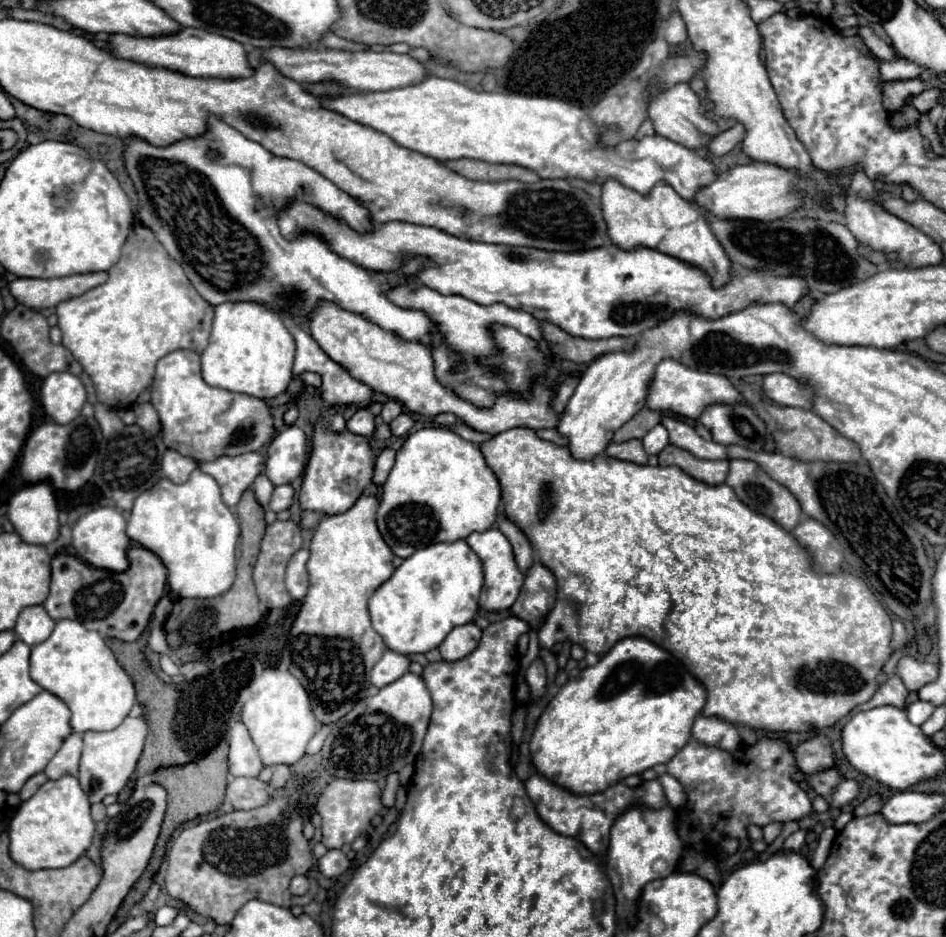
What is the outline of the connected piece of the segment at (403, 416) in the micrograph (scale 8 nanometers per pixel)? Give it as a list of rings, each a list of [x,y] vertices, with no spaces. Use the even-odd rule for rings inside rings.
[[[400,413],[400,415],[390,423],[390,431],[392,431],[392,435],[396,435],[396,437],[406,435],[412,427],[414,427],[414,419],[412,419],[408,413]]]

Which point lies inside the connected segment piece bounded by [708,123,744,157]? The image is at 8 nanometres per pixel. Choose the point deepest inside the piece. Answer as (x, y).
(724, 143)

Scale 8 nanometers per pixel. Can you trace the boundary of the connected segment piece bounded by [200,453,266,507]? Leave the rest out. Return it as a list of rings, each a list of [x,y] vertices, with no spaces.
[[[244,453],[236,457],[216,459],[212,463],[202,463],[200,471],[214,477],[222,489],[222,499],[228,507],[234,507],[242,493],[252,487],[254,479],[264,473],[266,459],[262,453]]]

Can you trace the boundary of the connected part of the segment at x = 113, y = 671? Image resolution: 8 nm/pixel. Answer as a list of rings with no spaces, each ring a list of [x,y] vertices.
[[[70,619],[58,621],[52,635],[44,643],[32,647],[30,671],[32,679],[36,679],[42,689],[52,691],[70,707],[70,727],[76,733],[112,731],[124,721],[136,703],[134,683],[118,665],[114,653],[104,643],[104,637]]]

